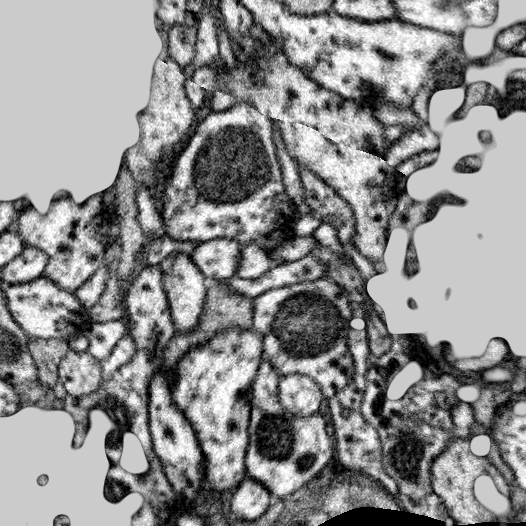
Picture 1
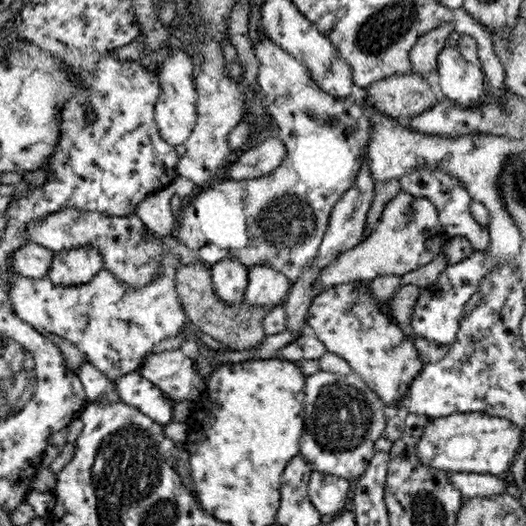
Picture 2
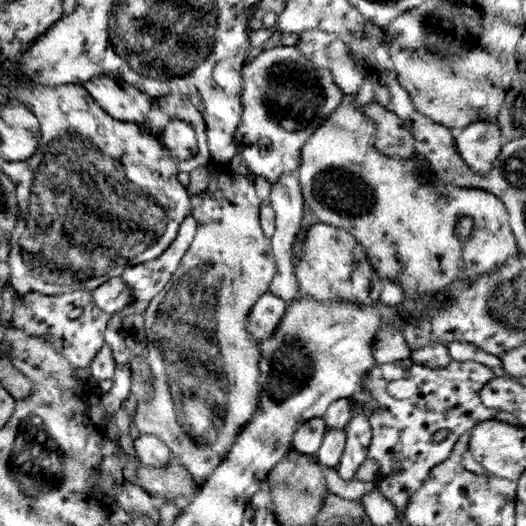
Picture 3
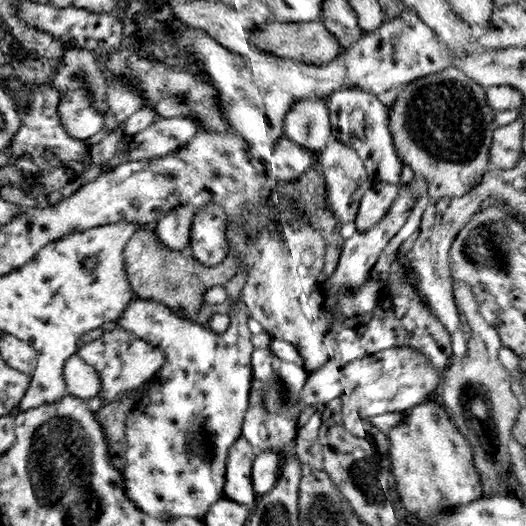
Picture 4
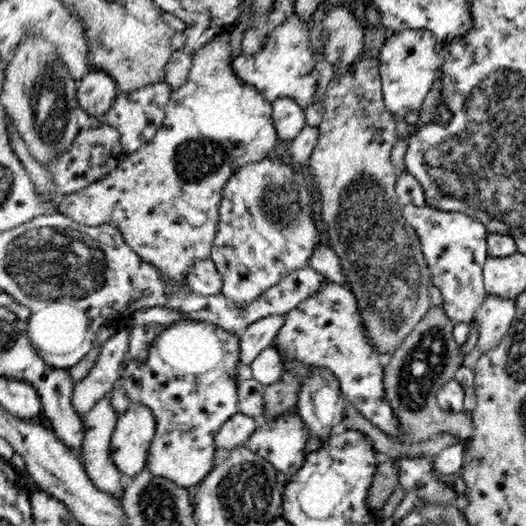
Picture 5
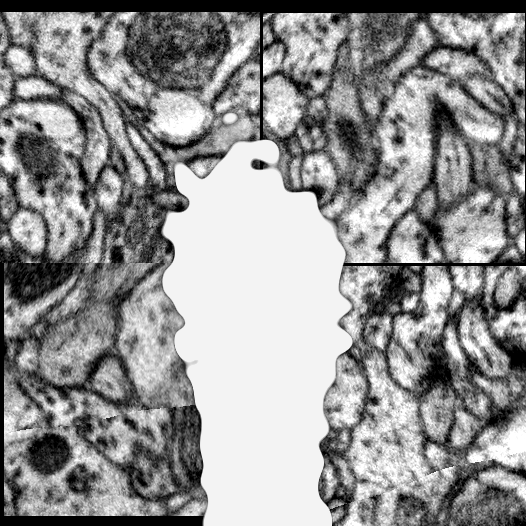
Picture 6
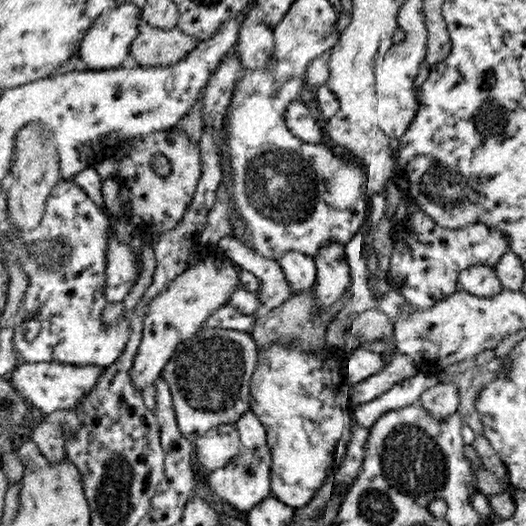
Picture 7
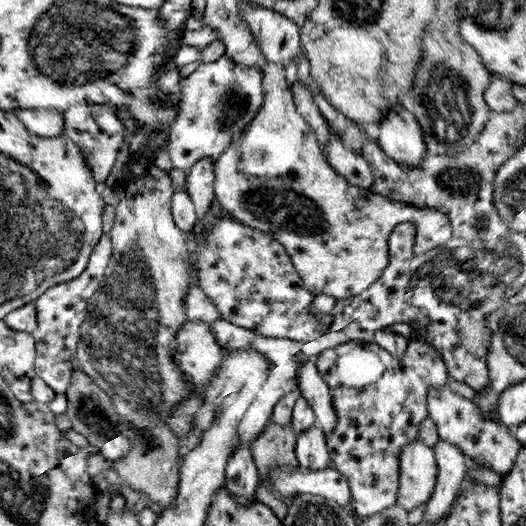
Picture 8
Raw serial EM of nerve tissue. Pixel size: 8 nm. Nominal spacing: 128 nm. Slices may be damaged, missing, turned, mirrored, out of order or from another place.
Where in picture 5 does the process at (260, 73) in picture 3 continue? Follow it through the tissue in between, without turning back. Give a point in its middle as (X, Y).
(283, 68)

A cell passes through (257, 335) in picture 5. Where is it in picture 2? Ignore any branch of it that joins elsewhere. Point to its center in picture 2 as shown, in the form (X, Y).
(265, 288)

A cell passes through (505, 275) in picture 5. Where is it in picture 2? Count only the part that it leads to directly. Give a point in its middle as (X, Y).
(74, 268)

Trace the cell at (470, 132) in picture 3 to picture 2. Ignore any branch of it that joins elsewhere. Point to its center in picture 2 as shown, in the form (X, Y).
(462, 83)

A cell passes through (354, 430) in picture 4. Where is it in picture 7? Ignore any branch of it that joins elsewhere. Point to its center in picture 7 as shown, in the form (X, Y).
(50, 388)

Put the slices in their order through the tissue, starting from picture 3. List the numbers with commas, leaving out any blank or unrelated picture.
3, 8, 5, 6, 1, 7, 2, 4

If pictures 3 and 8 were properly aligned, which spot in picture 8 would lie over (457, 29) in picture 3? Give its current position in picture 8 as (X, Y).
(353, 8)

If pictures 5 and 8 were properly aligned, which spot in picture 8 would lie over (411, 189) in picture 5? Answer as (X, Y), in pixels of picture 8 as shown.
(95, 253)

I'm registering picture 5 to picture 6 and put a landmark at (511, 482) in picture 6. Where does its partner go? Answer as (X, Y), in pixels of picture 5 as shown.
(265, 159)

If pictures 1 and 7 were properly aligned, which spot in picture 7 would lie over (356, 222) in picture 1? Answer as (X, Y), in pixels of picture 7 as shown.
(165, 254)

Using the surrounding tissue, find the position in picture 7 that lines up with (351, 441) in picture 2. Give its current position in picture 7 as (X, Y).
(197, 396)

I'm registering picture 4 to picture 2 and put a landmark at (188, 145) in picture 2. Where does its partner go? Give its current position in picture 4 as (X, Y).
(102, 133)

